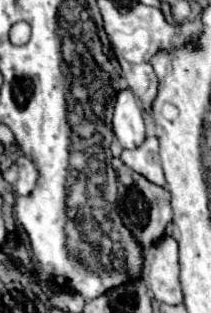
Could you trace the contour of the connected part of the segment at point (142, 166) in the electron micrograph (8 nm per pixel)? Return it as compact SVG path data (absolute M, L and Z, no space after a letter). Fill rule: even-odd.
M147 137L145 143L137 149L125 149L121 153L121 161L139 171L143 177L147 177L151 183L155 185L165 185L165 177L163 177L163 167L161 167L161 159L159 159L159 143L155 137Z

